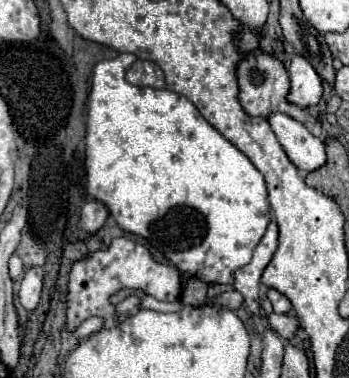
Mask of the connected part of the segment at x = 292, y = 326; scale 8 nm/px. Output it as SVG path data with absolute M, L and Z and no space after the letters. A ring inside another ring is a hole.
M268 315L268 321L270 321L270 327L282 337L282 339L292 339L296 335L296 331L300 329L300 323L298 323L298 317L296 315Z

